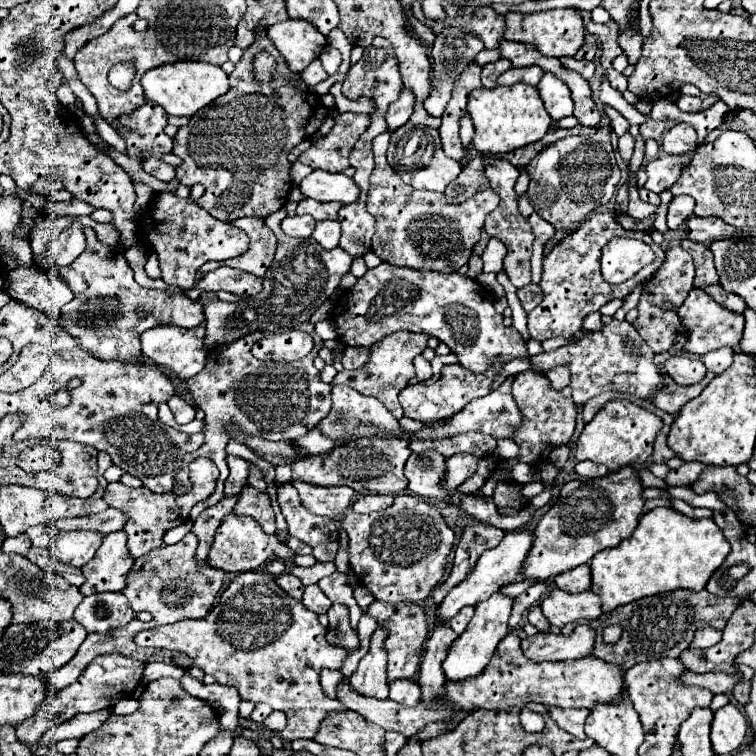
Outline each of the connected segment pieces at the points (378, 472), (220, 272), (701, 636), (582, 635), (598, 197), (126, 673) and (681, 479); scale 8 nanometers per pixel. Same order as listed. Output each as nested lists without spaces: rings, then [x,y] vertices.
[[[369,437],[349,441],[341,447],[335,447],[329,455],[311,455],[293,463],[293,479],[307,481],[313,485],[347,485],[361,495],[399,495],[407,489],[407,479],[403,475],[403,465],[411,449],[405,439],[395,437]]]
[[[219,267],[211,273],[205,273],[195,285],[195,289],[187,291],[187,295],[191,299],[197,299],[209,291],[229,291],[239,297],[253,297],[261,291],[261,283],[263,279],[257,275],[249,275],[245,271],[237,271],[229,267]]]
[[[705,627],[705,629],[697,631],[697,635],[695,635],[695,639],[693,639],[691,647],[701,647],[701,649],[711,647],[711,645],[715,645],[715,643],[719,643],[719,641],[721,641],[721,635],[723,635],[721,631],[711,629],[711,627]]]
[[[577,625],[571,635],[537,633],[521,639],[521,651],[531,661],[565,661],[591,655],[595,631],[587,625]]]
[[[611,125],[599,127],[591,139],[567,137],[545,147],[525,165],[525,171],[531,179],[527,199],[535,211],[555,229],[573,231],[585,219],[587,209],[605,207],[617,189],[619,167],[611,147]]]
[[[119,653],[113,655],[99,655],[97,659],[86,667],[83,673],[77,679],[77,683],[51,693],[41,705],[39,709],[25,719],[25,723],[19,723],[15,727],[17,731],[17,739],[21,739],[21,743],[33,745],[39,741],[41,735],[45,735],[51,727],[61,725],[65,721],[69,721],[71,717],[79,715],[79,713],[91,713],[91,711],[101,711],[101,709],[109,709],[113,707],[123,695],[129,695],[137,689],[137,685],[141,683],[143,677],[143,669],[145,665],[139,661],[133,661],[129,657],[123,657]]]
[[[683,463],[679,469],[671,469],[669,471],[669,475],[665,475],[665,483],[667,485],[671,485],[671,487],[675,487],[675,485],[685,485],[685,487],[689,487],[699,475],[701,475],[701,471],[703,471],[703,463]]]

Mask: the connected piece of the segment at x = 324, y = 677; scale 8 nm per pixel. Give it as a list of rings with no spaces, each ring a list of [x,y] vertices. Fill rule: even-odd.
[[[323,669],[321,675],[319,675],[319,683],[321,683],[323,691],[329,697],[335,697],[335,693],[337,693],[337,681],[341,681],[341,679],[343,679],[343,675],[337,669]]]

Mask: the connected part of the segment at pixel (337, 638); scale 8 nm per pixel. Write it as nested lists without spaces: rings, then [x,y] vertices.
[[[333,605],[329,609],[329,627],[327,627],[327,641],[331,645],[343,647],[343,649],[357,649],[359,637],[357,631],[349,625],[349,609],[345,605]]]

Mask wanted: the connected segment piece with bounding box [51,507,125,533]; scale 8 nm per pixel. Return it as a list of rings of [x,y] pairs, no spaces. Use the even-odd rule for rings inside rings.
[[[107,509],[97,515],[85,515],[85,517],[75,517],[75,519],[55,519],[51,523],[59,531],[97,531],[97,533],[113,533],[123,529],[125,525],[125,513],[119,509]]]

